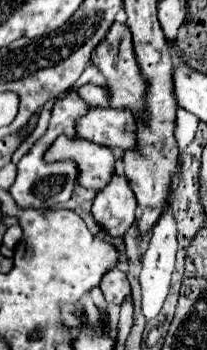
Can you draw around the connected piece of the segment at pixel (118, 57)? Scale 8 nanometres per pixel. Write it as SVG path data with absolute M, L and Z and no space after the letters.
M115 22L109 28L103 42L99 42L99 46L93 50L91 60L107 78L107 90L109 90L109 96L111 96L111 108L127 108L127 110L131 110L135 120L143 118L147 82L145 82L145 76L141 74L141 70L137 66L137 58L135 58L133 46L131 46L131 32L127 30L127 26Z

